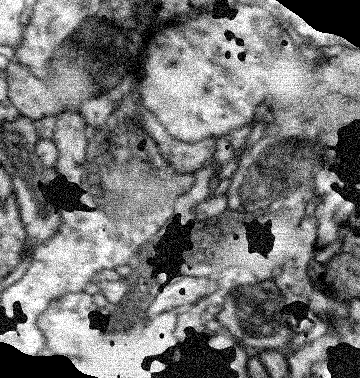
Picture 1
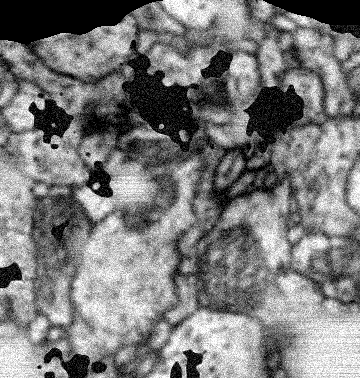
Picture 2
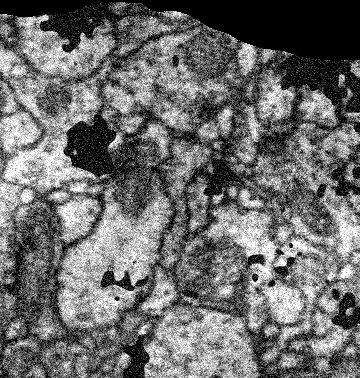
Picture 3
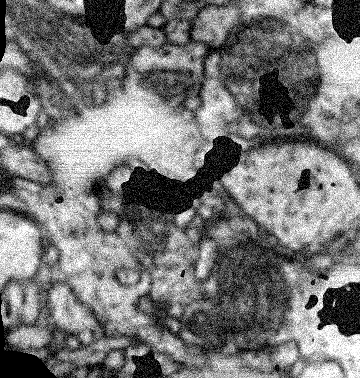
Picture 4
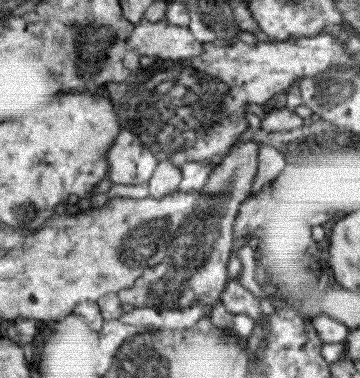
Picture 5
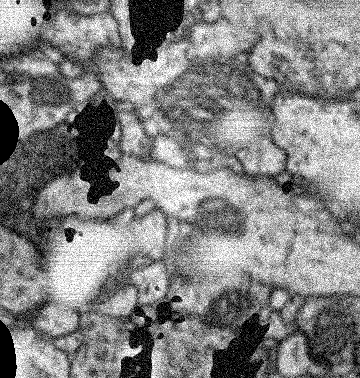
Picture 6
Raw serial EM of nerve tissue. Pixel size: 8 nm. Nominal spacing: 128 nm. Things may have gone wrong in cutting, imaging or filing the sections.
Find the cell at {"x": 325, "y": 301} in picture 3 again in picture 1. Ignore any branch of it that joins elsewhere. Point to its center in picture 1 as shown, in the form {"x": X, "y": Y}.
{"x": 48, "y": 152}

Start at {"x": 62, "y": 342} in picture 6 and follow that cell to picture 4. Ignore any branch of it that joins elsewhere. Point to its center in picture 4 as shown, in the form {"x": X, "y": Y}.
{"x": 16, "y": 304}

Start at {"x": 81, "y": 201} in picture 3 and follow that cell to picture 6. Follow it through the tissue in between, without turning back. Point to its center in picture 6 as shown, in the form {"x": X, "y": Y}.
{"x": 151, "y": 231}

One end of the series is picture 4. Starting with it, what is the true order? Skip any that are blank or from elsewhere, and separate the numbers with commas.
4, 1, 5, 6, 2, 3

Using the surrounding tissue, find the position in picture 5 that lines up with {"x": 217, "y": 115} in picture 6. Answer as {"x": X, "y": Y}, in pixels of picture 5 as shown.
{"x": 170, "y": 114}

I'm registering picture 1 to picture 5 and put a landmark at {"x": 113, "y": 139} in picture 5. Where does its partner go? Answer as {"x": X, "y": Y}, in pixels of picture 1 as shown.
{"x": 170, "y": 117}

